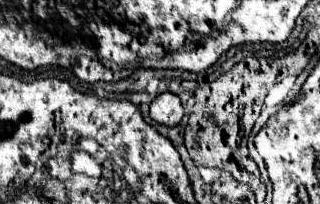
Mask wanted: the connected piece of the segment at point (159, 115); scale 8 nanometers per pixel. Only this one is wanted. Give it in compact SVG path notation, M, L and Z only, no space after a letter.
M166 91L166 93L160 93L152 99L150 103L150 117L156 121L156 123L162 123L162 125L178 125L180 119L184 115L184 109L182 109L182 103L180 99Z

